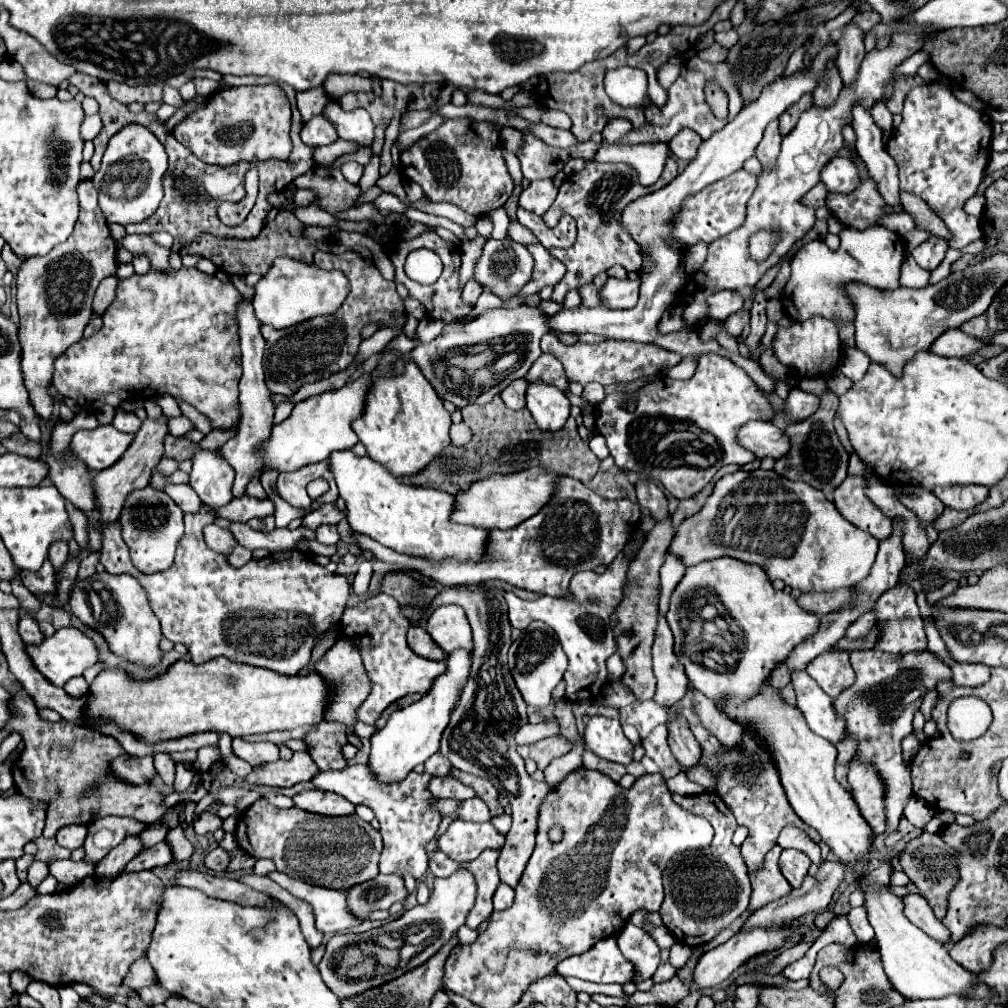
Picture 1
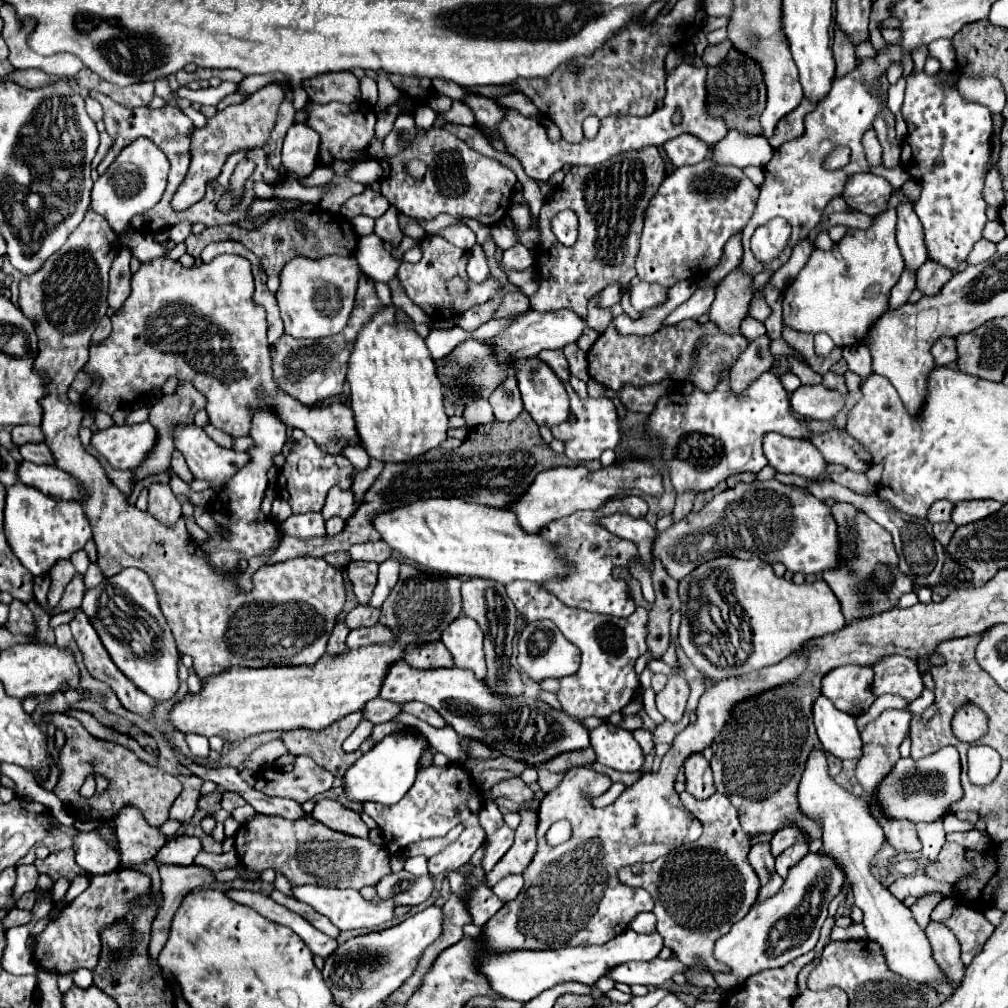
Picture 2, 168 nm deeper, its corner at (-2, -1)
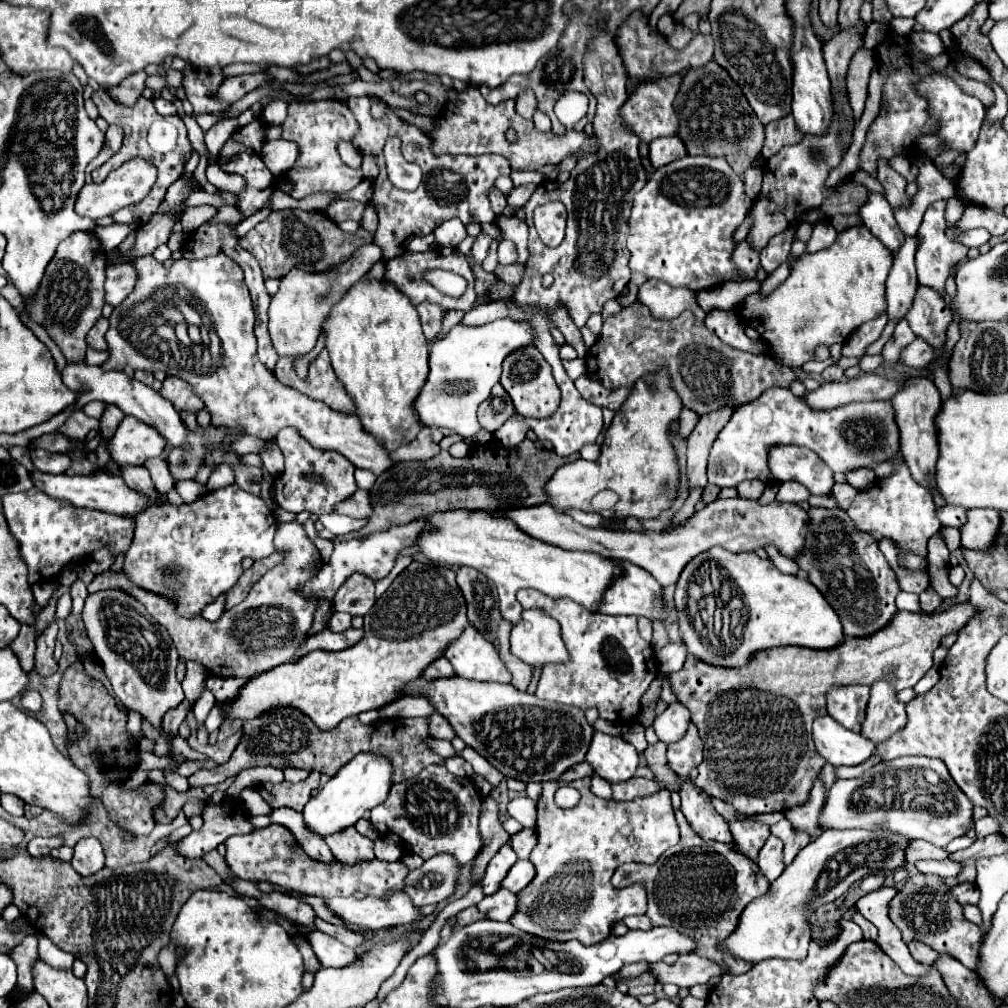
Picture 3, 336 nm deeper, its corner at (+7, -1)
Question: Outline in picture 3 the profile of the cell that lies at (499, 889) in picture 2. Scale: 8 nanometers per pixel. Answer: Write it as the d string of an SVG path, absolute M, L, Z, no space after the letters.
M517 861L511 871L507 873L507 877L503 879L503 889L511 889L511 891L521 891L525 889L531 881L535 879L535 867L531 861Z

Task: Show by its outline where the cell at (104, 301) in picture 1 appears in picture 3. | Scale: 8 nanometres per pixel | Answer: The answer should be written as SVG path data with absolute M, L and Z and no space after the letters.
M133 263L109 265L105 281L105 301L109 305L119 305L133 291L135 283L137 283L137 271Z

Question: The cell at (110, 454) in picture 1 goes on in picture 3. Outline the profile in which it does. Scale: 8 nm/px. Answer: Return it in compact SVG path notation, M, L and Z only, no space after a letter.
M127 415L115 435L109 439L109 453L115 463L131 463L131 465L143 465L149 457L159 457L167 441L157 433L155 427Z

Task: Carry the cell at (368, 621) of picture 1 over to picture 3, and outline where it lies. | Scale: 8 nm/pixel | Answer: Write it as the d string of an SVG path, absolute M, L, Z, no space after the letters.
M461 677L413 681L407 695L423 693L435 705L469 747L481 753L507 779L557 781L561 773L585 761L595 729L587 723L583 709L543 701L507 683L479 683Z

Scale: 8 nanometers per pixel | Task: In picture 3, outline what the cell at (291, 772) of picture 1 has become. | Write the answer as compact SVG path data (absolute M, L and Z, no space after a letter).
M311 773L305 781L301 783L267 783L263 787L259 787L259 793L263 795L263 799L273 807L291 807L295 811L303 811L305 803L311 799L311 791L319 787L319 773Z

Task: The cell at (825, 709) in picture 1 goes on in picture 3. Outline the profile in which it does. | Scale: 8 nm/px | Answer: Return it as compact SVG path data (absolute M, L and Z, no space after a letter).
M825 715L813 723L813 741L821 757L825 757L831 765L861 765L865 763L873 751L875 743L867 737L851 733L843 729L833 717Z

